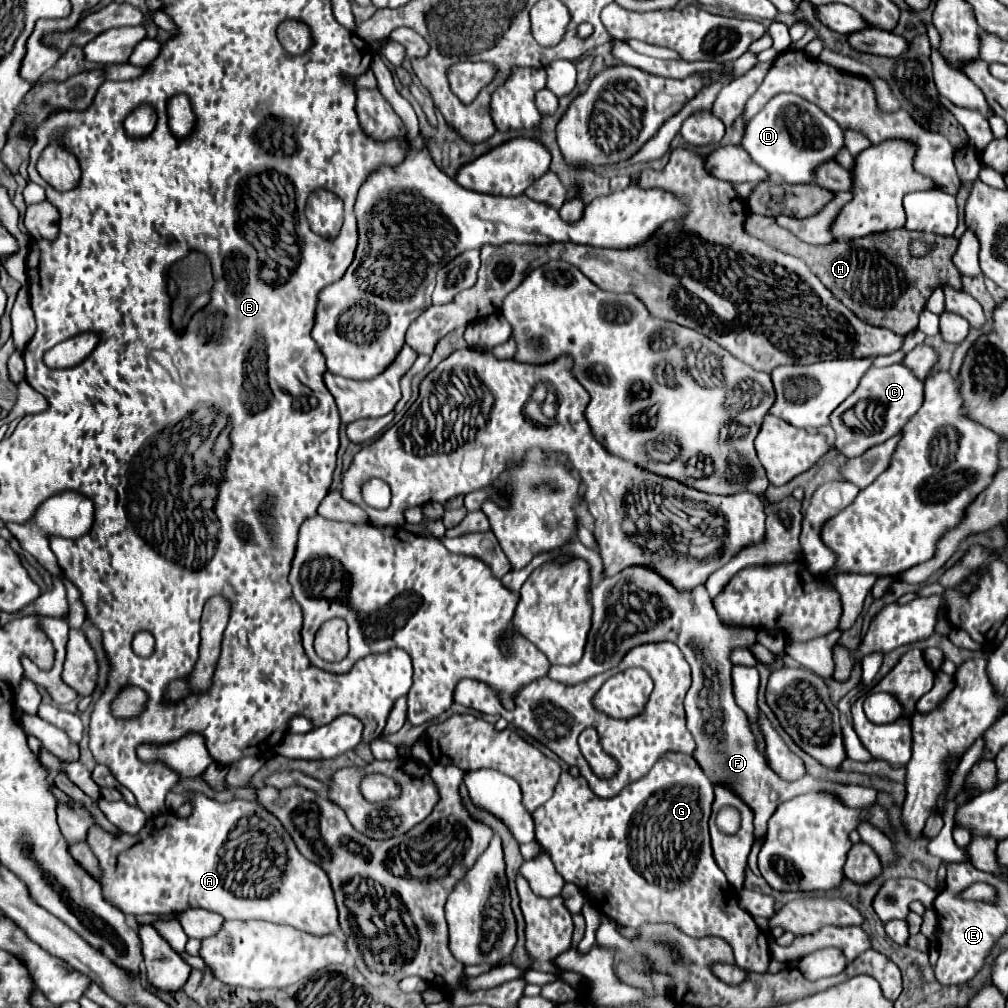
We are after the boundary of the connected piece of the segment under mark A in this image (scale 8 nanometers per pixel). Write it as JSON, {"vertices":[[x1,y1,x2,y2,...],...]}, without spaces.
{"vertices":[[171,792,165,804,181,806,183,802,193,802,191,816,179,818,175,812,165,812,149,820,149,826,139,834,111,834,99,826,91,828,87,844,103,864,105,874,101,885,106,901,122,912,183,912,187,908,205,908,221,914,225,920,271,920,317,936,337,934,346,946,347,935,337,920,339,914,329,876,323,868,299,854,295,842,271,812,257,800,231,800,221,804,193,792]]}

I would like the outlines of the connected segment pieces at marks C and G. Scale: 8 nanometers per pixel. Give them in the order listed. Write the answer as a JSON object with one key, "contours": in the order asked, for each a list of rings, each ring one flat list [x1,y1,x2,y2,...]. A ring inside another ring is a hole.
{"contours":[[[893,364,893,366,885,366,885,368,871,368,867,372,867,376,863,376,857,392,853,392,831,414,831,426,837,432,835,448,847,458,861,456,867,448,881,444,881,442,889,440,891,436,899,434,903,430,903,426,907,424,907,420,911,418,911,414,915,414,921,408,921,404,923,404,923,380,915,378,915,374,907,366],[861,404,865,404,863,414,855,412,855,408],[849,412,853,412,857,416,857,424,849,424,845,420,845,416]],[[677,752,663,756,663,760,659,760,645,778,627,784,627,788,613,798,599,798,593,794,583,776,575,778,569,772,561,772,551,800,533,812,537,842,549,854,555,870,565,878,565,882,579,886,589,902,619,926,665,922,675,924,681,932,693,938,717,936,731,946,739,968,749,972,765,972,771,960,767,936,753,922,751,914,739,908,737,892,727,884,727,878,711,856,707,822,711,816,713,798,713,784,707,780,695,758],[573,816,591,818,583,820],[631,862,639,862,639,872]]]}

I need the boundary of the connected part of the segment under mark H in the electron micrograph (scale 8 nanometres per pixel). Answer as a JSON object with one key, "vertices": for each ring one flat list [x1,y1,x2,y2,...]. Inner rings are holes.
{"vertices":[[749,214,745,228,769,246,805,260,811,272,815,272,815,276,819,276,819,280,861,320,867,320,875,326,891,328,901,336,917,328,919,314,935,288,953,286,955,290,961,290,961,272,953,264,953,254,959,240,953,236,911,232,899,228,895,232,871,234,857,240,839,240,829,246,811,246,801,242,789,230,781,228,773,216],[913,240,925,240,937,246,933,254,925,256,923,260,915,260,909,254,909,244]]}

